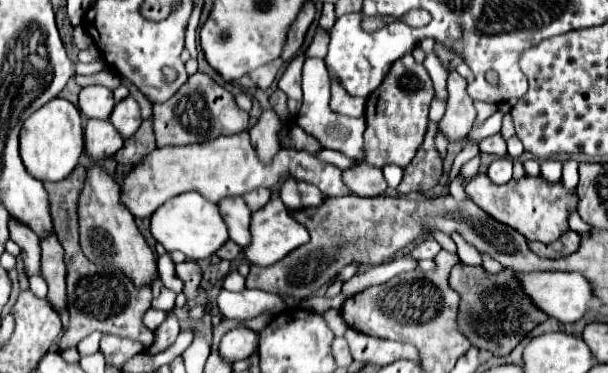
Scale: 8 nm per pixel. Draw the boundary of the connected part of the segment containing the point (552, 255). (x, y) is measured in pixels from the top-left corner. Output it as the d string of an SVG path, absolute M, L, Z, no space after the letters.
M566 231L558 241L546 245L546 243L540 243L540 241L530 241L528 247L540 255L540 257L546 257L546 259L558 259L558 257L566 257L570 253L574 253L580 245L580 233L576 231Z

